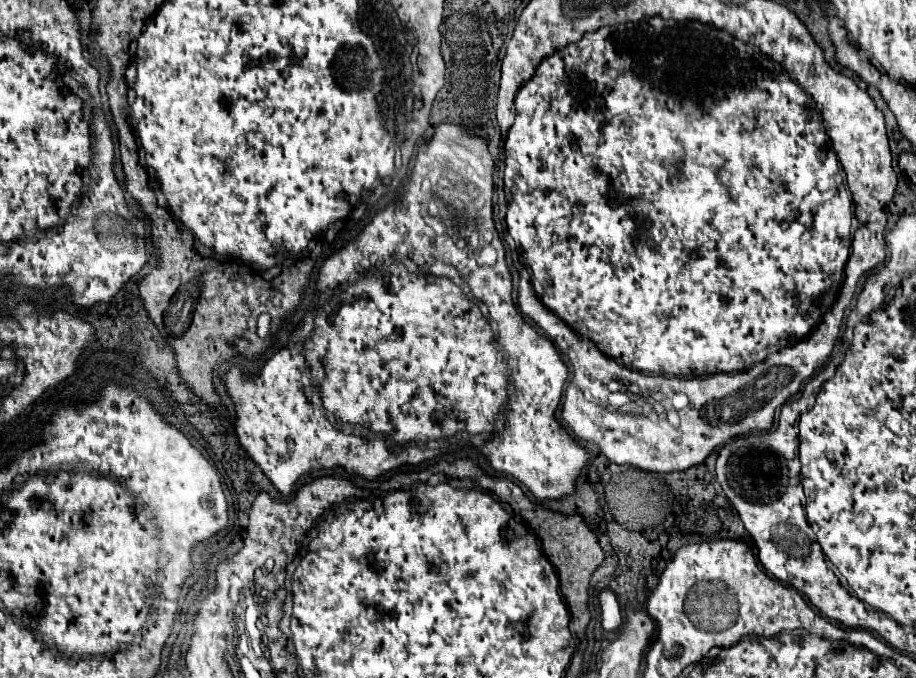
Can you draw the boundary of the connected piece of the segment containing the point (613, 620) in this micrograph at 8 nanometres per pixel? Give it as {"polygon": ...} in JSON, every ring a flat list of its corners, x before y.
{"polygon":[[607,588,599,594,599,602,601,602,601,618,603,618,603,628,607,632,617,630,623,624,623,614,621,614,621,606,617,602,617,596]]}

